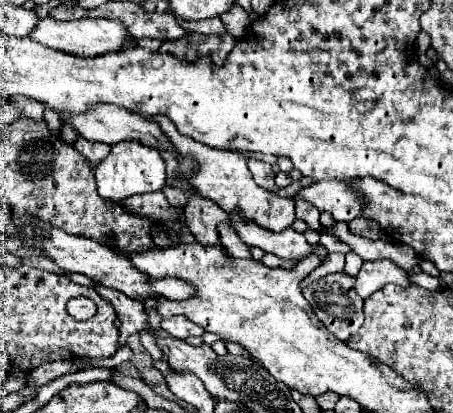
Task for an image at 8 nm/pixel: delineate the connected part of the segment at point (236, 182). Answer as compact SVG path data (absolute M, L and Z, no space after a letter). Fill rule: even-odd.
M153 116L151 120L155 120L161 130L165 132L165 136L169 136L171 144L177 148L179 154L191 154L197 160L197 172L195 176L189 178L189 184L199 190L201 196L213 200L217 206L221 206L225 212L233 212L239 210L241 216L245 216L245 220L255 222L271 232L281 232L285 228L289 228L295 220L295 204L289 198L279 198L271 192L267 192L265 188L258 186L247 168L247 158L239 152L225 152L225 150L215 150L215 148L207 148L201 142L195 142L189 136L183 136L177 132L177 128L173 124L169 124L167 116Z

